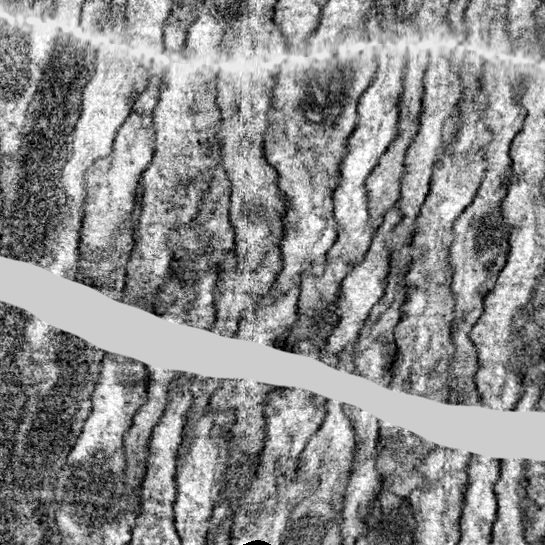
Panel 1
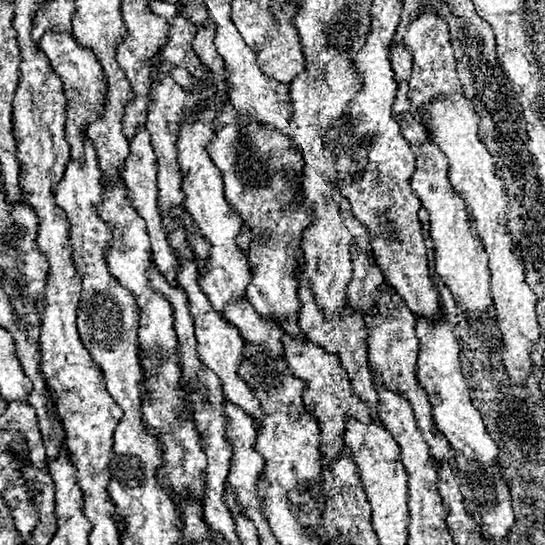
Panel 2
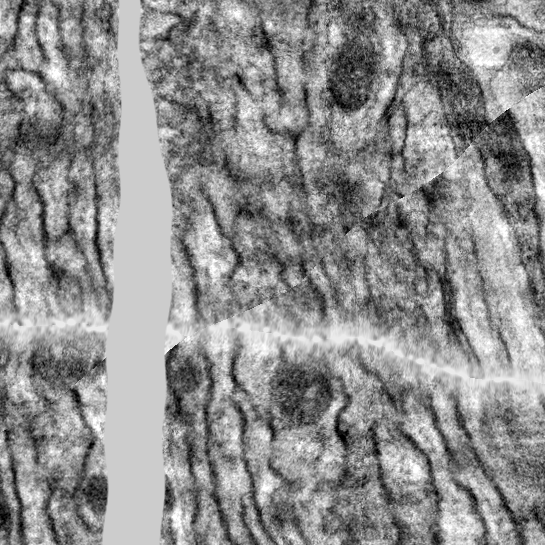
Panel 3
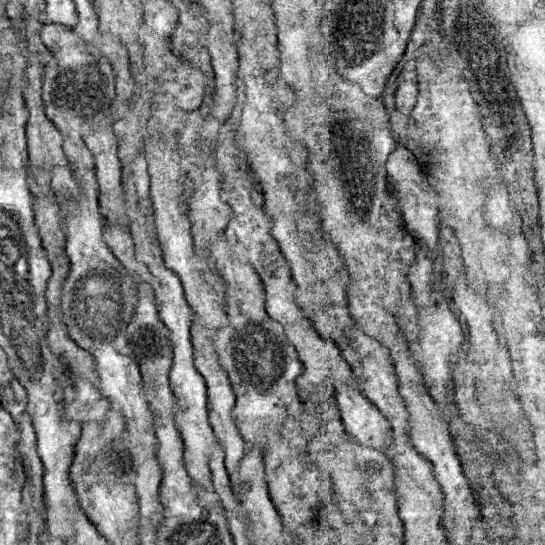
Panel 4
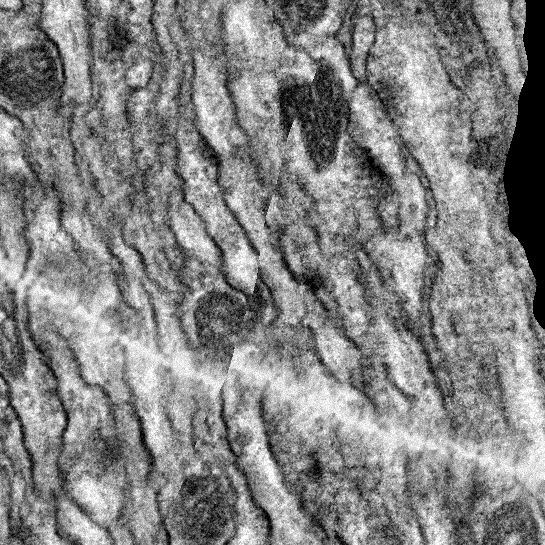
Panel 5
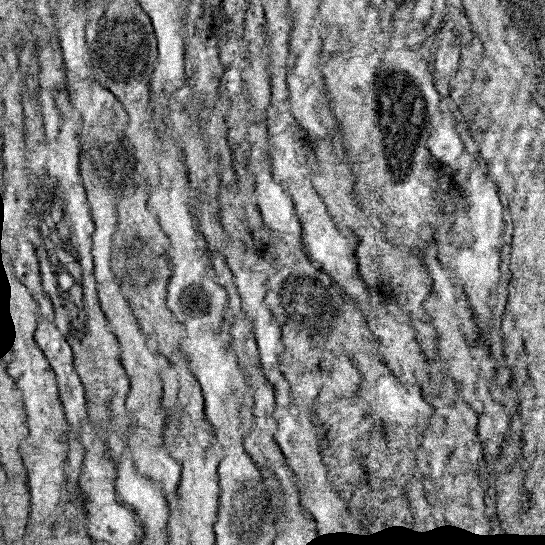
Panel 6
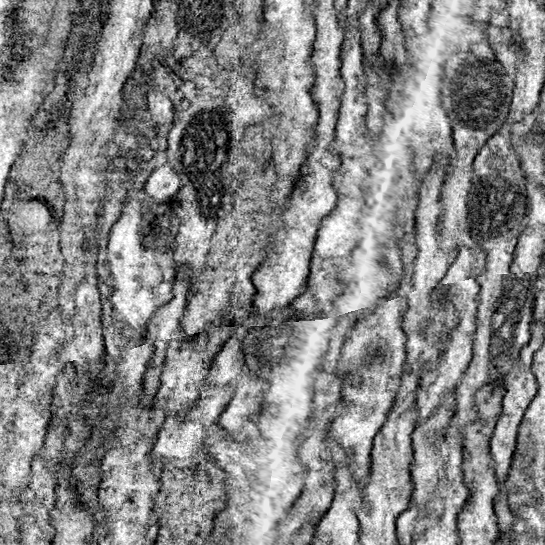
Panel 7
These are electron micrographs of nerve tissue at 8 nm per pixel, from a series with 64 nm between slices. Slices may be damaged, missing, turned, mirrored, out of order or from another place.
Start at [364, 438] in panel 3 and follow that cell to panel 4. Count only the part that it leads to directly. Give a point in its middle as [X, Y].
[250, 231]

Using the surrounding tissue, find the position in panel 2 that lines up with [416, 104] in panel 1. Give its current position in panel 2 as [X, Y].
[162, 177]

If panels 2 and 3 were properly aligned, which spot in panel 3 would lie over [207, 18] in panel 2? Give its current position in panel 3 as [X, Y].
[193, 51]

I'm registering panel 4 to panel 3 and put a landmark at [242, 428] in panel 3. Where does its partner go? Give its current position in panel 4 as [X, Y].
[205, 394]

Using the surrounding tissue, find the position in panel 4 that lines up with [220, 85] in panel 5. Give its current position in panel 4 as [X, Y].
[271, 113]

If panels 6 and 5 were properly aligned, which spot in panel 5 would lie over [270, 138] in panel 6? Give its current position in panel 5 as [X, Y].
[180, 158]

